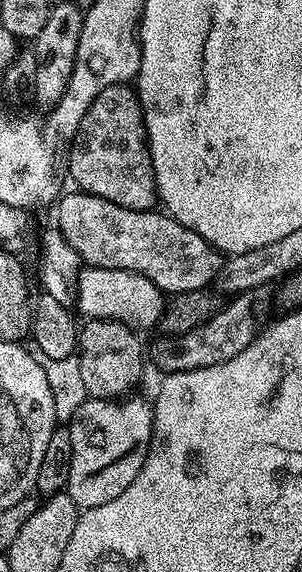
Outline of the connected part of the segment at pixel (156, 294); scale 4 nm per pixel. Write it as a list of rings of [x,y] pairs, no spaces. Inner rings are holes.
[[[86,267],[79,272],[76,286],[76,306],[96,321],[118,321],[128,329],[141,331],[159,324],[168,304],[167,294],[156,287],[143,273],[123,269]]]

